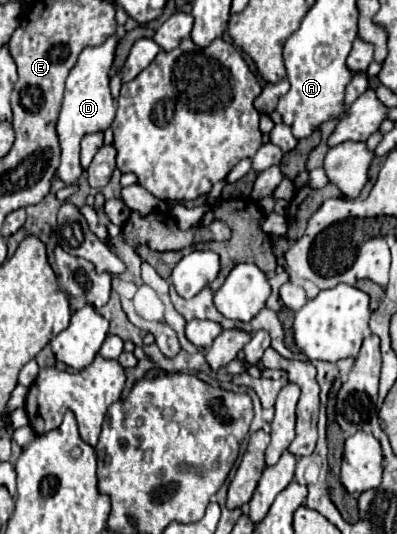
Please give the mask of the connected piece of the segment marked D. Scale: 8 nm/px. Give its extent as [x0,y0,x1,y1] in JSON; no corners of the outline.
[57,37,117,185]

